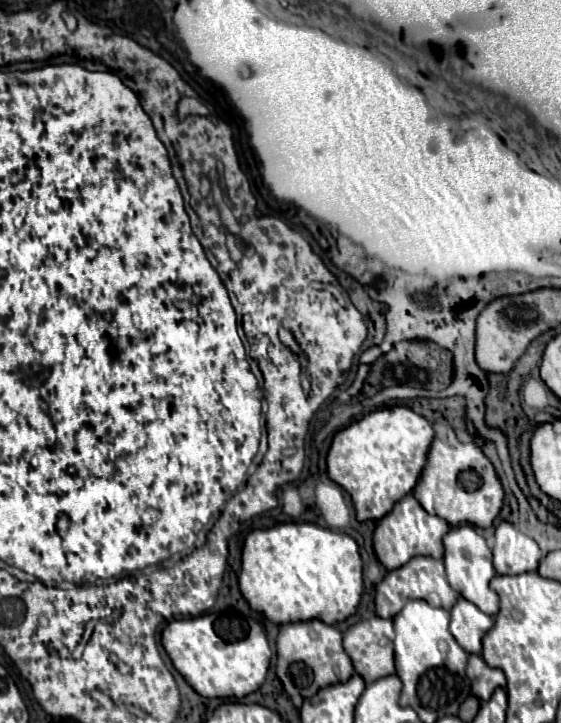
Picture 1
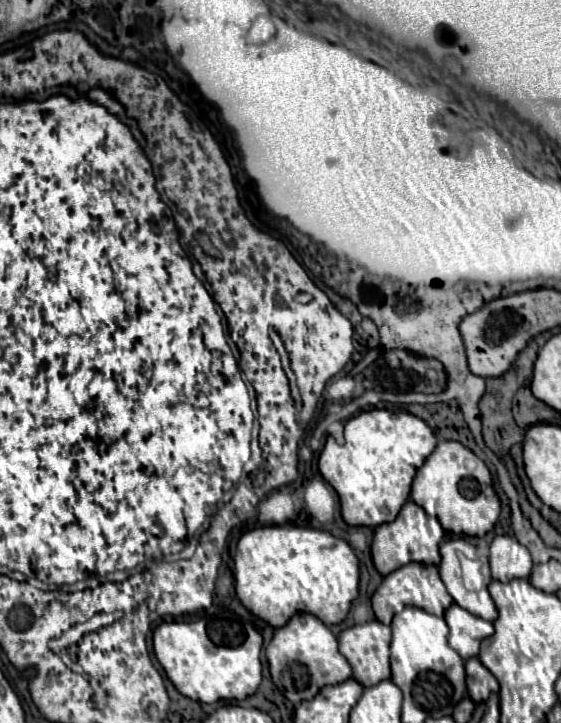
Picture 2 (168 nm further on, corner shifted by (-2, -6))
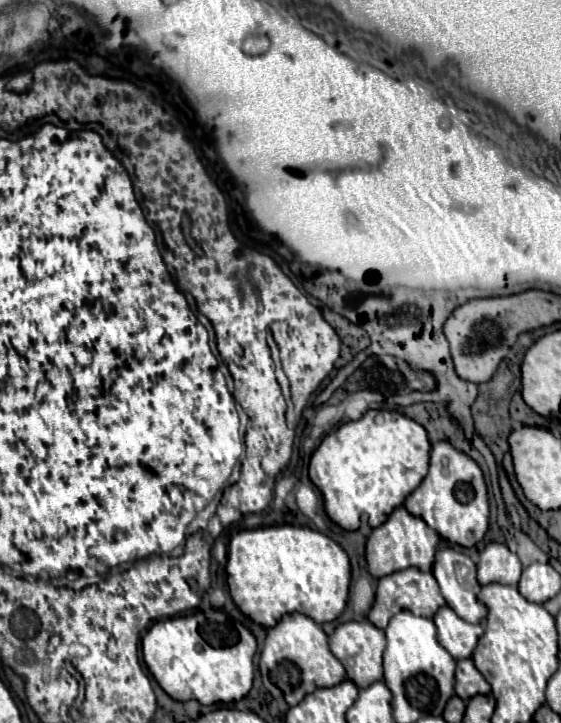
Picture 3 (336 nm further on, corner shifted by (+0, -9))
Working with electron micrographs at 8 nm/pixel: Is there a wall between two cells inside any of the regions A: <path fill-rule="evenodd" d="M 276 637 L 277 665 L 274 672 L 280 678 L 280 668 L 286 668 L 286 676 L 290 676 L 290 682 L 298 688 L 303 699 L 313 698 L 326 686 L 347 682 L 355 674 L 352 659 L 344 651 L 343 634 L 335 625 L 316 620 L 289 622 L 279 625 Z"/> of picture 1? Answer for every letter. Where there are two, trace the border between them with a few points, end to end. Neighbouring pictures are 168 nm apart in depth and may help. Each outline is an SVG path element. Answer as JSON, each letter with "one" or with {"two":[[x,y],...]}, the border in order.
{"A":"one"}

